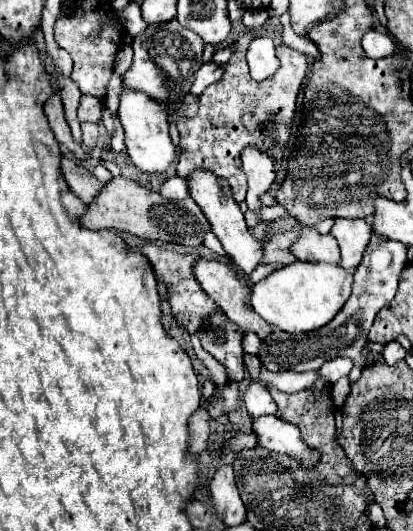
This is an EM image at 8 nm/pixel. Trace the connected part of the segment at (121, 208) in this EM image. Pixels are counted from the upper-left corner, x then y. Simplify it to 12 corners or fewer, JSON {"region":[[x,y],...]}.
{"region":[[124,177],[78,223],[152,241],[202,245],[208,219]]}

